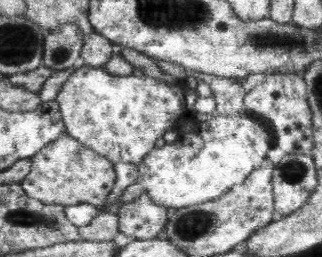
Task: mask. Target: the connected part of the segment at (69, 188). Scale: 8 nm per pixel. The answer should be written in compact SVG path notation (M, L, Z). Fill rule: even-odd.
M68 133L42 146L31 161L30 172L20 182L21 189L30 198L46 204L59 204L66 208L75 204L90 203L102 209L116 184L114 163L105 156L99 156Z

